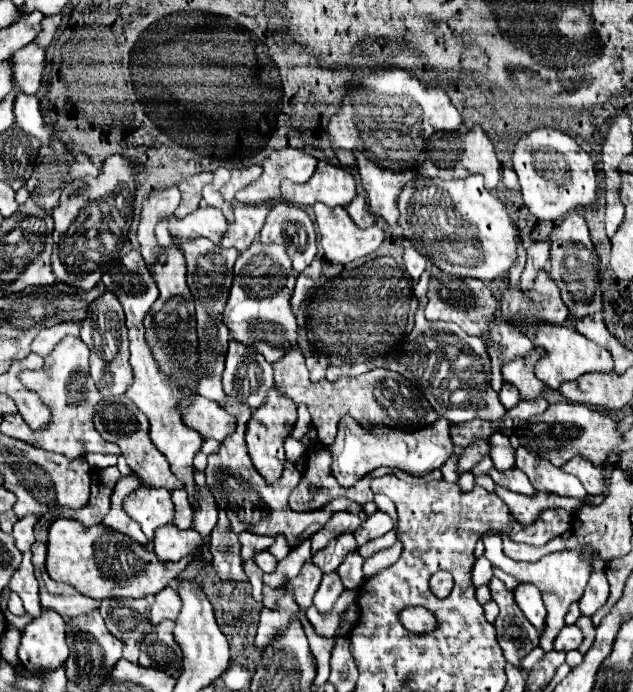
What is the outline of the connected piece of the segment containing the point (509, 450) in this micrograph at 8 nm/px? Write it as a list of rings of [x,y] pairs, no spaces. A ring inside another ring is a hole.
[[[494,432],[490,436],[488,444],[490,444],[490,458],[492,458],[496,470],[504,472],[504,470],[514,468],[514,448],[512,448],[512,444],[510,444],[506,434]]]

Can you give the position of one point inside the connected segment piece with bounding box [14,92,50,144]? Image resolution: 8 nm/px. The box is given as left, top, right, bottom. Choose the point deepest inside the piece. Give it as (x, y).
(27, 114)

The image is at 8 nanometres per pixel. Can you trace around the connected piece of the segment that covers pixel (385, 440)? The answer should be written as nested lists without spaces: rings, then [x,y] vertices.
[[[346,416],[338,424],[336,440],[330,446],[332,474],[338,480],[338,484],[344,488],[350,488],[354,482],[368,476],[372,470],[376,470],[380,466],[400,468],[412,476],[424,476],[424,474],[440,468],[454,454],[450,426],[452,424],[446,418],[438,418],[434,424],[424,426],[416,432],[406,432],[400,428],[388,428],[388,426],[374,426],[368,432],[356,420]]]

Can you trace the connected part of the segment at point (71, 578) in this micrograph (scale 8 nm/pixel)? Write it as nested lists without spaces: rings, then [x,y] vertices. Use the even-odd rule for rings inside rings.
[[[58,518],[48,530],[48,552],[46,552],[46,572],[56,582],[66,582],[74,586],[78,592],[94,598],[144,598],[148,594],[158,594],[162,588],[166,588],[172,580],[178,578],[178,574],[186,568],[186,564],[192,558],[182,558],[178,562],[162,562],[154,552],[138,552],[138,568],[126,568],[128,562],[134,562],[134,556],[138,552],[138,546],[128,536],[122,536],[120,532],[114,532],[106,528],[104,524],[98,526],[82,526],[78,520],[66,520]]]

